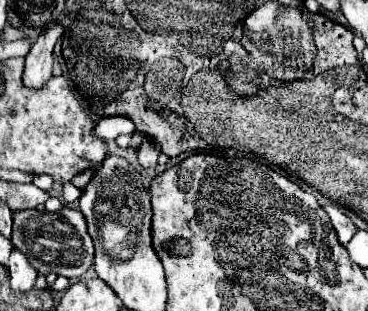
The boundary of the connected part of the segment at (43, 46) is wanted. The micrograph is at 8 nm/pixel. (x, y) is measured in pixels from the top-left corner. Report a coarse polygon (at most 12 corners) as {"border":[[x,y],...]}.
{"border":[[47,26],[25,56],[23,84],[43,88],[53,72],[53,46],[63,36]]}

